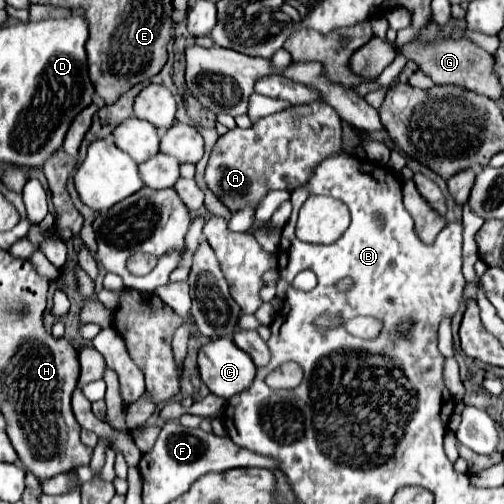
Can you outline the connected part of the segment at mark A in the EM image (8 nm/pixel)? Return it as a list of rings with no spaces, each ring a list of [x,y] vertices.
[[[322,101],[308,103],[308,105],[290,105],[284,111],[278,111],[274,115],[254,121],[252,127],[248,129],[236,127],[220,135],[206,165],[206,185],[230,209],[230,213],[238,213],[246,205],[256,209],[270,189],[294,191],[298,189],[298,185],[300,187],[308,185],[310,177],[314,175],[314,169],[334,153],[346,153],[346,149],[342,147],[340,115]]]

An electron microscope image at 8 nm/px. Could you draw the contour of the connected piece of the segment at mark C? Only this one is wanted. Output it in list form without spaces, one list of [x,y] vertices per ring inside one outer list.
[[[226,337],[200,347],[198,369],[204,385],[226,399],[248,389],[256,375],[256,365],[250,361],[250,355]]]

